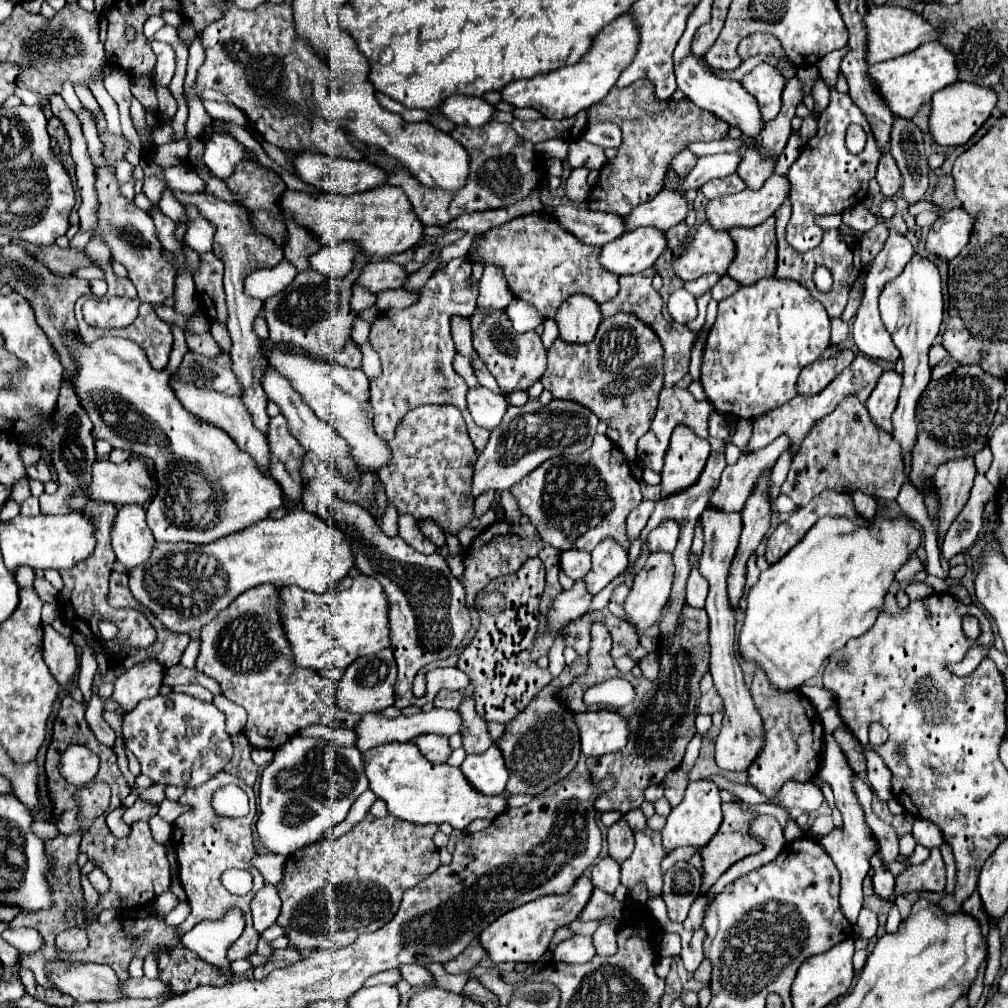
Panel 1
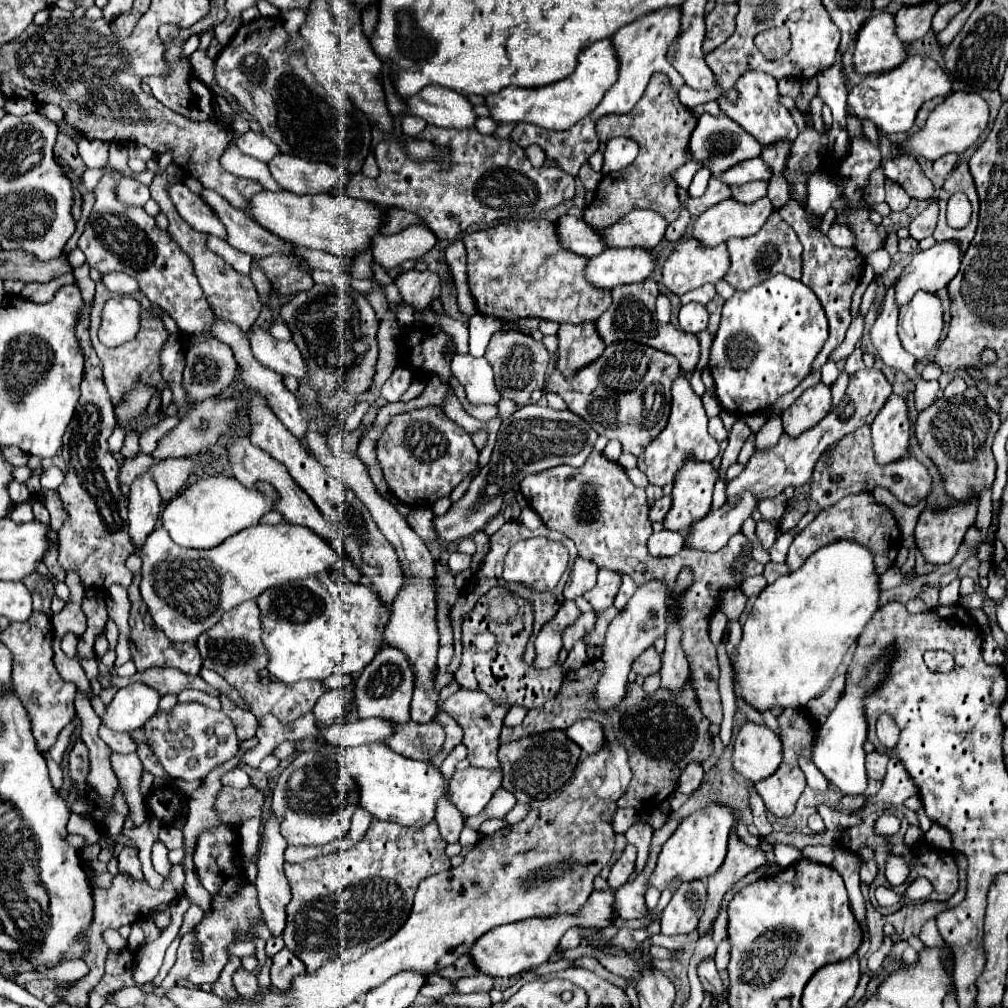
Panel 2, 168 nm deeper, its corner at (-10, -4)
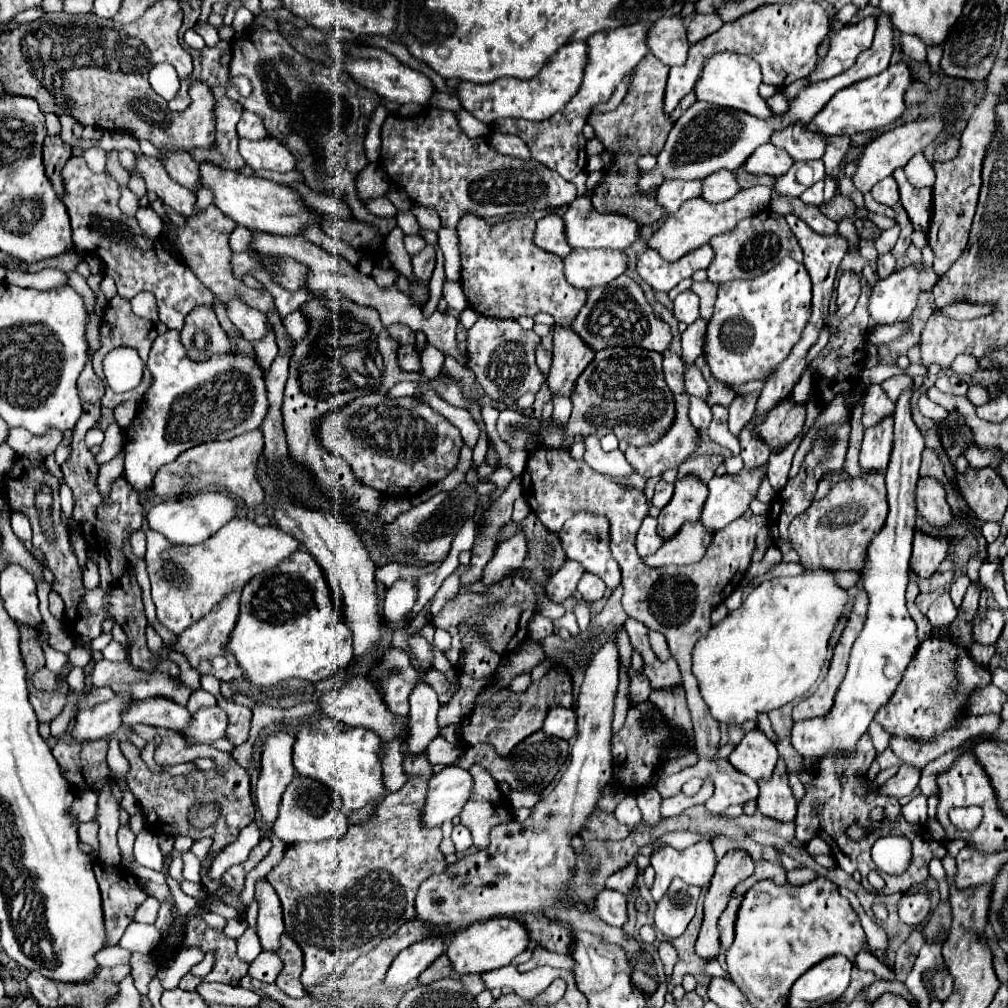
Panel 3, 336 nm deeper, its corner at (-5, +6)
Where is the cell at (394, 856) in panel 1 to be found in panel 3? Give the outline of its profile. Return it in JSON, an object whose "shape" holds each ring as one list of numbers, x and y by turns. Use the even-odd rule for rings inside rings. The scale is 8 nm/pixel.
{"shape":[[404,755,404,769,410,773,408,783,398,793,388,795,382,805,378,805,374,821,362,827,350,827,342,839,290,845,284,853,284,859,266,877,282,901,286,933,298,941,304,951,304,971,300,979,306,989,326,981,334,973,340,975,360,955,374,949,380,941,392,937,400,925,414,919,414,899,420,883,446,871,444,855,438,849,442,831,422,829,422,825,418,825,418,809,422,809,422,801,426,799,426,781,432,775,432,767,426,755]]}

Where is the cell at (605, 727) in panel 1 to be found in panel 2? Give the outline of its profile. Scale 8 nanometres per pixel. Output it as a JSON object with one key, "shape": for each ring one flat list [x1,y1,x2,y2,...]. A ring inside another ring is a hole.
{"shape":[[583,719,583,721,575,721,569,729,567,735,571,735,571,739,589,755,595,755,601,751,603,743,605,743,605,729,601,723,593,721,593,719]]}

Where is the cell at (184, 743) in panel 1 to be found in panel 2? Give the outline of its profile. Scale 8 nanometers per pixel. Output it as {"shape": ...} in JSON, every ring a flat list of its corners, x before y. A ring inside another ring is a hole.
{"shape":[[177,703,169,711,157,711,145,721,143,729,147,745,163,765,165,773,179,781,205,779,215,767,221,767,239,751,233,721,223,711,211,711,201,703]]}

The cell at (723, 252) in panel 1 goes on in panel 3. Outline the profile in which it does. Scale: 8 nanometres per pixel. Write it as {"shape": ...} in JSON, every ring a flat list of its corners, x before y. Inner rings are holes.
{"shape":[[704,245,696,251,690,251,686,257,682,257,680,261,674,261,674,263,662,261,662,257,658,257,658,253,648,249,648,251,640,253,636,269,638,269,638,275,656,293,668,293,672,287,676,287,682,279,688,279,698,269,708,269,712,259,714,259,714,255,708,245]]}

